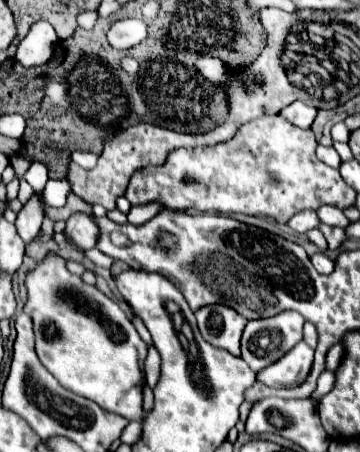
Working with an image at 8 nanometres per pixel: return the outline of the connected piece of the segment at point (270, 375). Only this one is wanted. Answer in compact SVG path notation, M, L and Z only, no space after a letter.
M304 341L294 345L280 361L258 373L258 381L264 381L270 387L292 387L300 385L304 377L308 377L308 369L312 367L314 349L310 349Z

